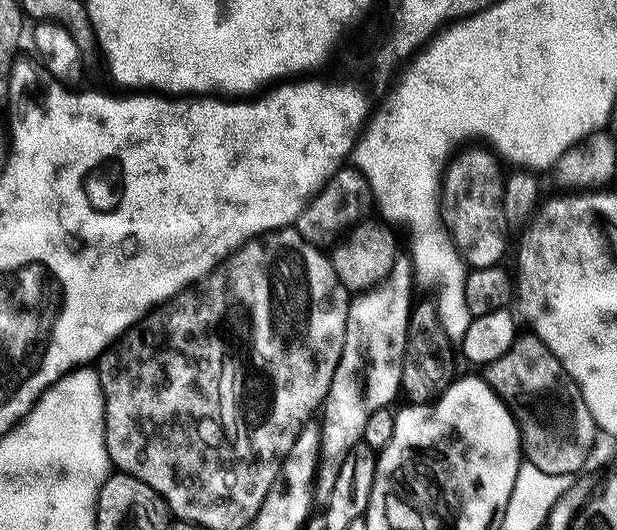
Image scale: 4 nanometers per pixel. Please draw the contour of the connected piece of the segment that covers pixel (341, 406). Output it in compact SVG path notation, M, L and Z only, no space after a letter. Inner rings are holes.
M399 261L391 270L388 278L382 280L377 287L354 294L349 300L343 353L339 357L339 365L335 369L331 389L319 411L320 419L322 418L321 448L317 451L317 471L315 470L311 488L314 500L329 500L331 489L335 489L335 481L339 478L339 469L343 469L343 461L347 461L347 453L351 453L351 449L355 449L357 444L363 440L363 428L367 425L367 417L371 417L375 409L389 407L392 399L401 391L401 366L405 360L405 344L409 341L411 304L414 302L413 291L415 292L415 280L412 262Z

